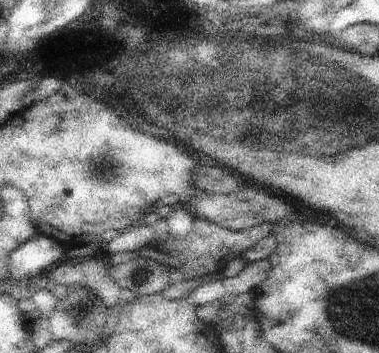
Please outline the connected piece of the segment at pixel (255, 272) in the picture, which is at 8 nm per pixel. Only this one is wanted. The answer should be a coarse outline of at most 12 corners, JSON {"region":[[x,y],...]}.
{"region":[[267,258],[248,262],[222,283],[227,294],[255,293],[269,276]]}

